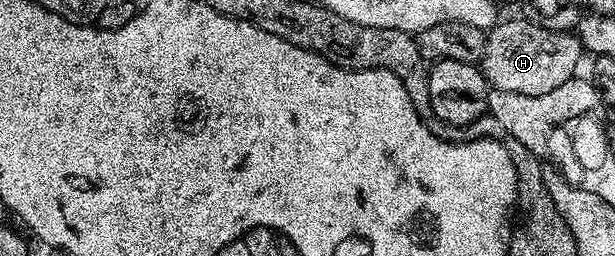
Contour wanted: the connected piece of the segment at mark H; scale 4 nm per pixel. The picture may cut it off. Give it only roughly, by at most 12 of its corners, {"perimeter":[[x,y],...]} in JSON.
{"perimeter":[[503,18],[481,67],[494,91],[536,96],[573,79],[578,35]]}

